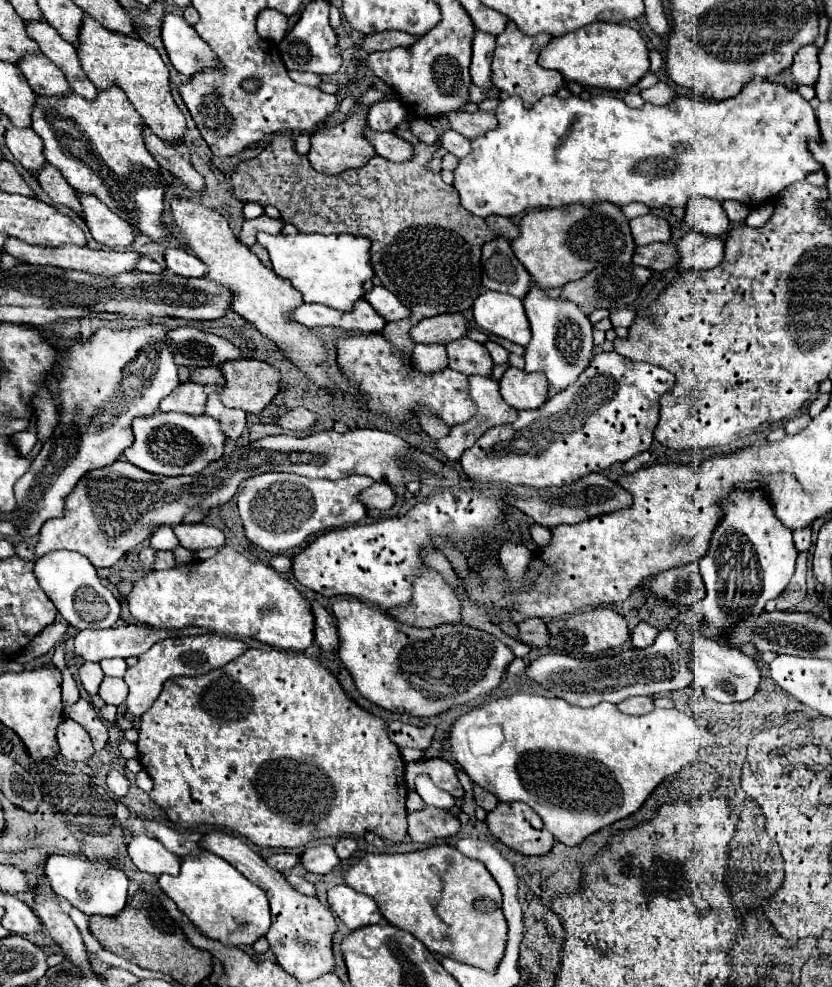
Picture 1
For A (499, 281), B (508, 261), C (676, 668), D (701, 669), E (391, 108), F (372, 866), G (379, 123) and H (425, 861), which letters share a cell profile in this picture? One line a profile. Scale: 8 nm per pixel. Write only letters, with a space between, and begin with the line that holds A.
A B
C
D
E G
F H

